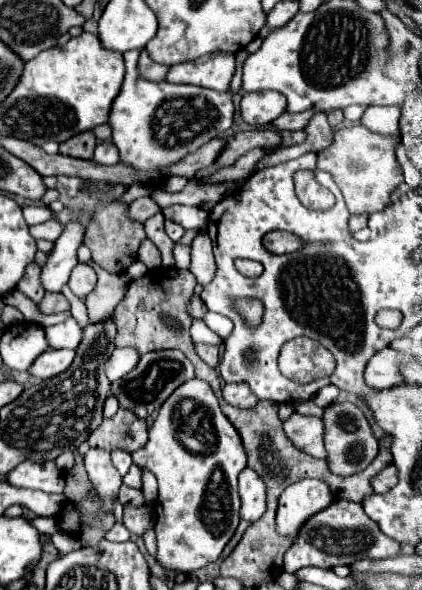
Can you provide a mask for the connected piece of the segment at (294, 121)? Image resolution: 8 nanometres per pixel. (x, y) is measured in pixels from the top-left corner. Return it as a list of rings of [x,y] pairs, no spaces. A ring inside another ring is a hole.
[[[310,110],[310,112],[300,112],[300,114],[288,114],[288,112],[284,112],[282,116],[278,116],[278,118],[272,122],[272,126],[274,126],[278,132],[282,132],[282,130],[304,130],[304,126],[306,126],[306,122],[310,120],[312,114],[314,114],[314,110]]]

